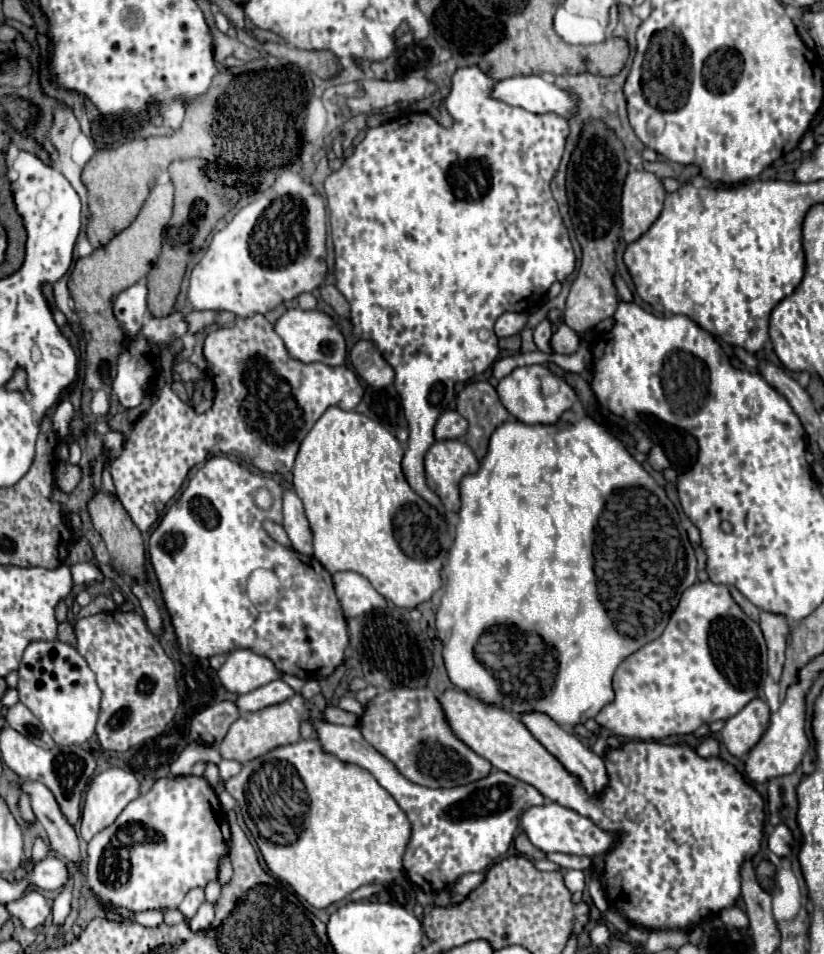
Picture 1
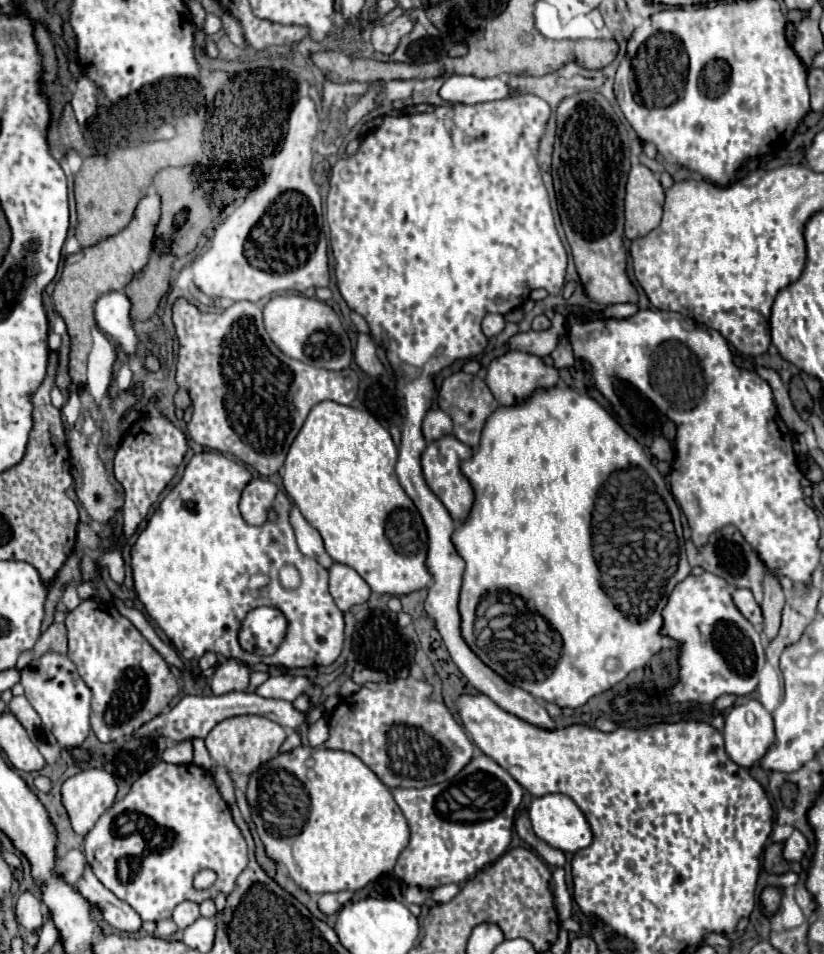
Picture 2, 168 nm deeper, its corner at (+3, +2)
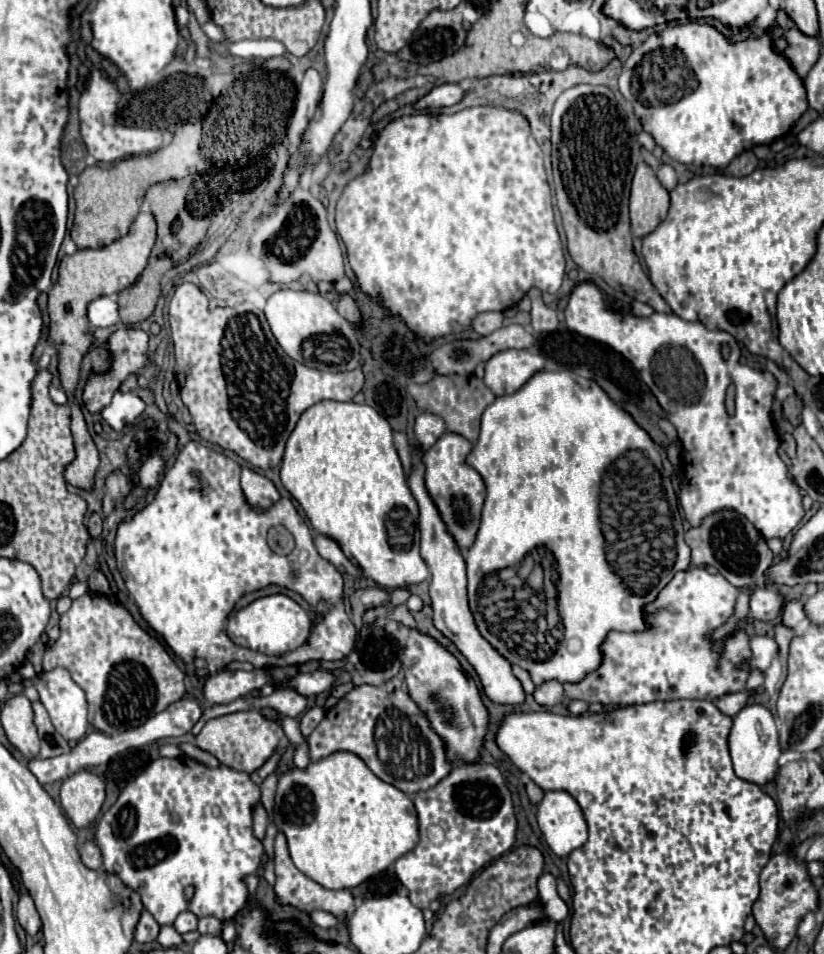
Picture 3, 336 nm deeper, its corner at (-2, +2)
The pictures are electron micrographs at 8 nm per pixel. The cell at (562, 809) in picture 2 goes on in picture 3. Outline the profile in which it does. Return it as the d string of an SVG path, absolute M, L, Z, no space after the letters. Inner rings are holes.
M545 792L537 806L537 822L557 856L569 856L587 842L587 822L581 806L567 792Z

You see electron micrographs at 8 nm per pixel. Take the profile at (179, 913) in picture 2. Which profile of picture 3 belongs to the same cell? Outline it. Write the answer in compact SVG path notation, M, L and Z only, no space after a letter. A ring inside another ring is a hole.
M187 910L187 912L181 912L181 914L175 918L173 926L175 926L175 930L177 930L179 934L197 930L197 916L195 916L193 912L189 912L189 910Z

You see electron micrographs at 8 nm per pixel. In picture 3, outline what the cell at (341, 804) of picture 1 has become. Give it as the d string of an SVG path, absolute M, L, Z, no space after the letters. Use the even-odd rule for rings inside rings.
M333 752L305 770L293 768L279 776L273 824L285 834L293 864L329 890L351 890L387 870L419 840L417 812L407 794L379 780L351 752Z

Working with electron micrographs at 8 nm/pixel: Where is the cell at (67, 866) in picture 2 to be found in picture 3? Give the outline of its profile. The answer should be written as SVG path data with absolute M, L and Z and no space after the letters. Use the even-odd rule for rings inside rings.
M85 842L81 848L79 848L79 854L81 854L81 862L91 868L91 870L99 870L101 864L103 864L103 858L99 854L99 848L95 846L95 842Z

